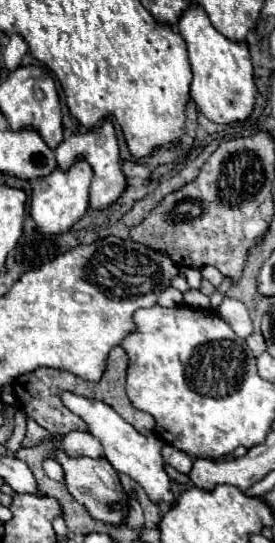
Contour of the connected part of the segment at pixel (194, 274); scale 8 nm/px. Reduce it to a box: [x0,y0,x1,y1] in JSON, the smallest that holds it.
[181,267,201,289]

